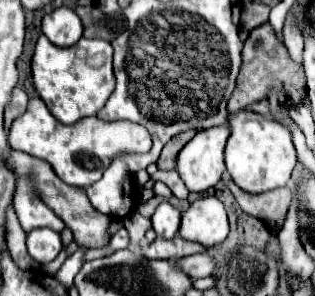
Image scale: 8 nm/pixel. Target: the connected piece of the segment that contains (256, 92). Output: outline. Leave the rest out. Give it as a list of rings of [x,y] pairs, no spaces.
[[[264,23],[262,27],[256,27],[254,31],[250,31],[246,43],[244,43],[244,49],[242,49],[242,67],[240,67],[240,73],[238,73],[238,79],[236,79],[236,89],[228,101],[228,113],[236,113],[240,109],[246,109],[248,105],[268,97],[268,91],[270,87],[278,87],[278,85],[284,85],[288,81],[292,81],[292,61],[286,53],[286,47],[278,43],[272,27],[268,23]]]

